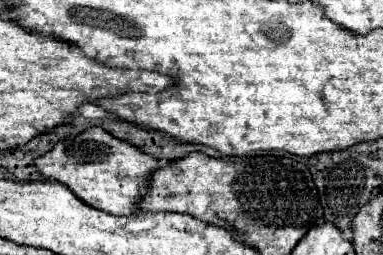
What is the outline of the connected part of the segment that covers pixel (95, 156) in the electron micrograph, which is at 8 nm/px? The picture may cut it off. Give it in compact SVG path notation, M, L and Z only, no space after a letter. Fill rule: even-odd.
M87 128L83 134L59 142L51 152L33 160L39 174L57 180L79 196L85 204L109 214L127 216L137 210L137 202L147 192L151 172L157 168L157 160L143 154L129 142L113 138L103 128Z

